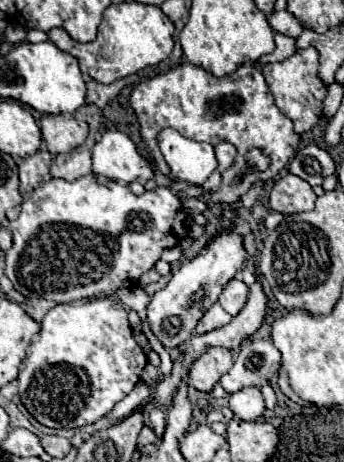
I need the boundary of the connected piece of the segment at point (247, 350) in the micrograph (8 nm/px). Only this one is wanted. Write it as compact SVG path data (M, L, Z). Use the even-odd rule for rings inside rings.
M271 339L251 341L241 347L233 367L225 373L219 383L231 395L243 387L263 387L279 371L281 353L273 347Z

